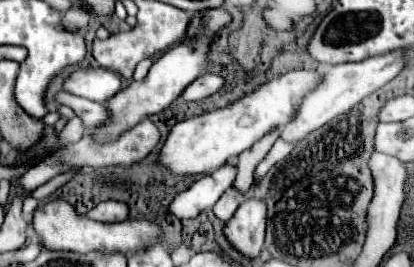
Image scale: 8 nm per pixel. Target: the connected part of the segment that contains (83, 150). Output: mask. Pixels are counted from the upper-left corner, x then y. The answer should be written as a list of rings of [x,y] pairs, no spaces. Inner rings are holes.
[[[144,119],[142,123],[138,123],[136,127],[132,127],[130,131],[122,133],[120,139],[116,143],[106,143],[106,145],[96,145],[96,143],[90,143],[90,137],[82,137],[78,143],[74,145],[68,145],[64,149],[60,149],[58,153],[54,153],[52,157],[40,161],[38,165],[34,165],[24,177],[18,179],[18,189],[20,191],[34,191],[38,189],[40,185],[44,185],[46,181],[50,181],[54,175],[58,173],[64,173],[64,171],[70,171],[74,167],[82,167],[82,165],[88,165],[88,167],[104,167],[104,165],[132,165],[136,161],[142,161],[146,159],[154,147],[160,143],[160,133],[158,133],[158,127],[150,121],[150,119]]]

